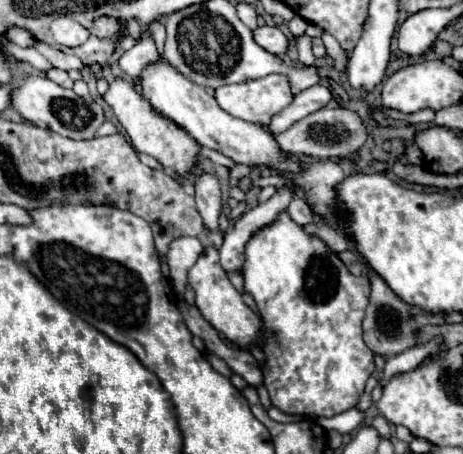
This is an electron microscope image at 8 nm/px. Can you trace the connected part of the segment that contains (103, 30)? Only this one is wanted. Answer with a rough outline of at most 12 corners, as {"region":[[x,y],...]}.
{"region":[[98,18],[90,30],[106,38],[120,30],[118,20]]}

